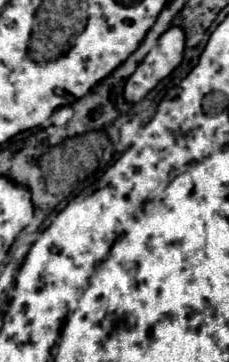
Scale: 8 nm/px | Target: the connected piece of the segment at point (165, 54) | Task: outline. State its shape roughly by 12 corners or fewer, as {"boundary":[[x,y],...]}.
{"boundary":[[169,28],[129,76],[125,100],[139,102],[181,64],[185,30]]}

